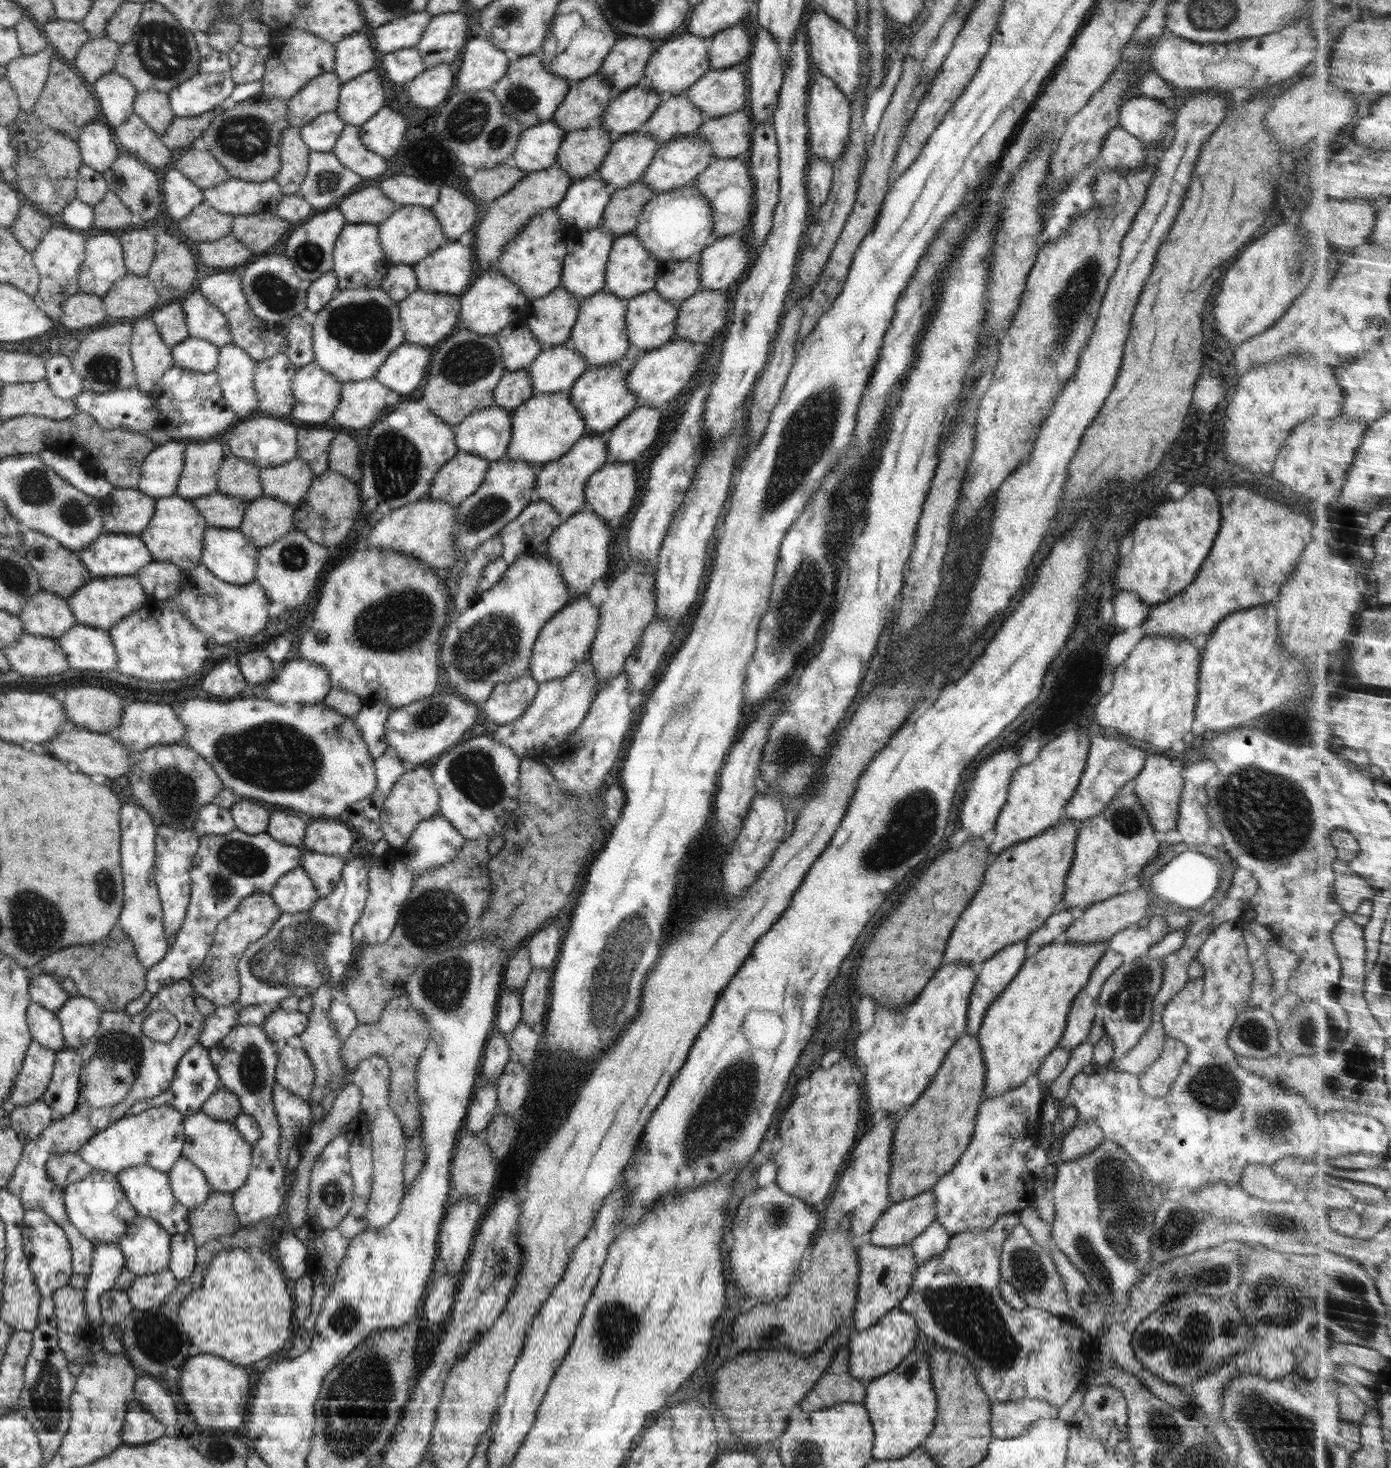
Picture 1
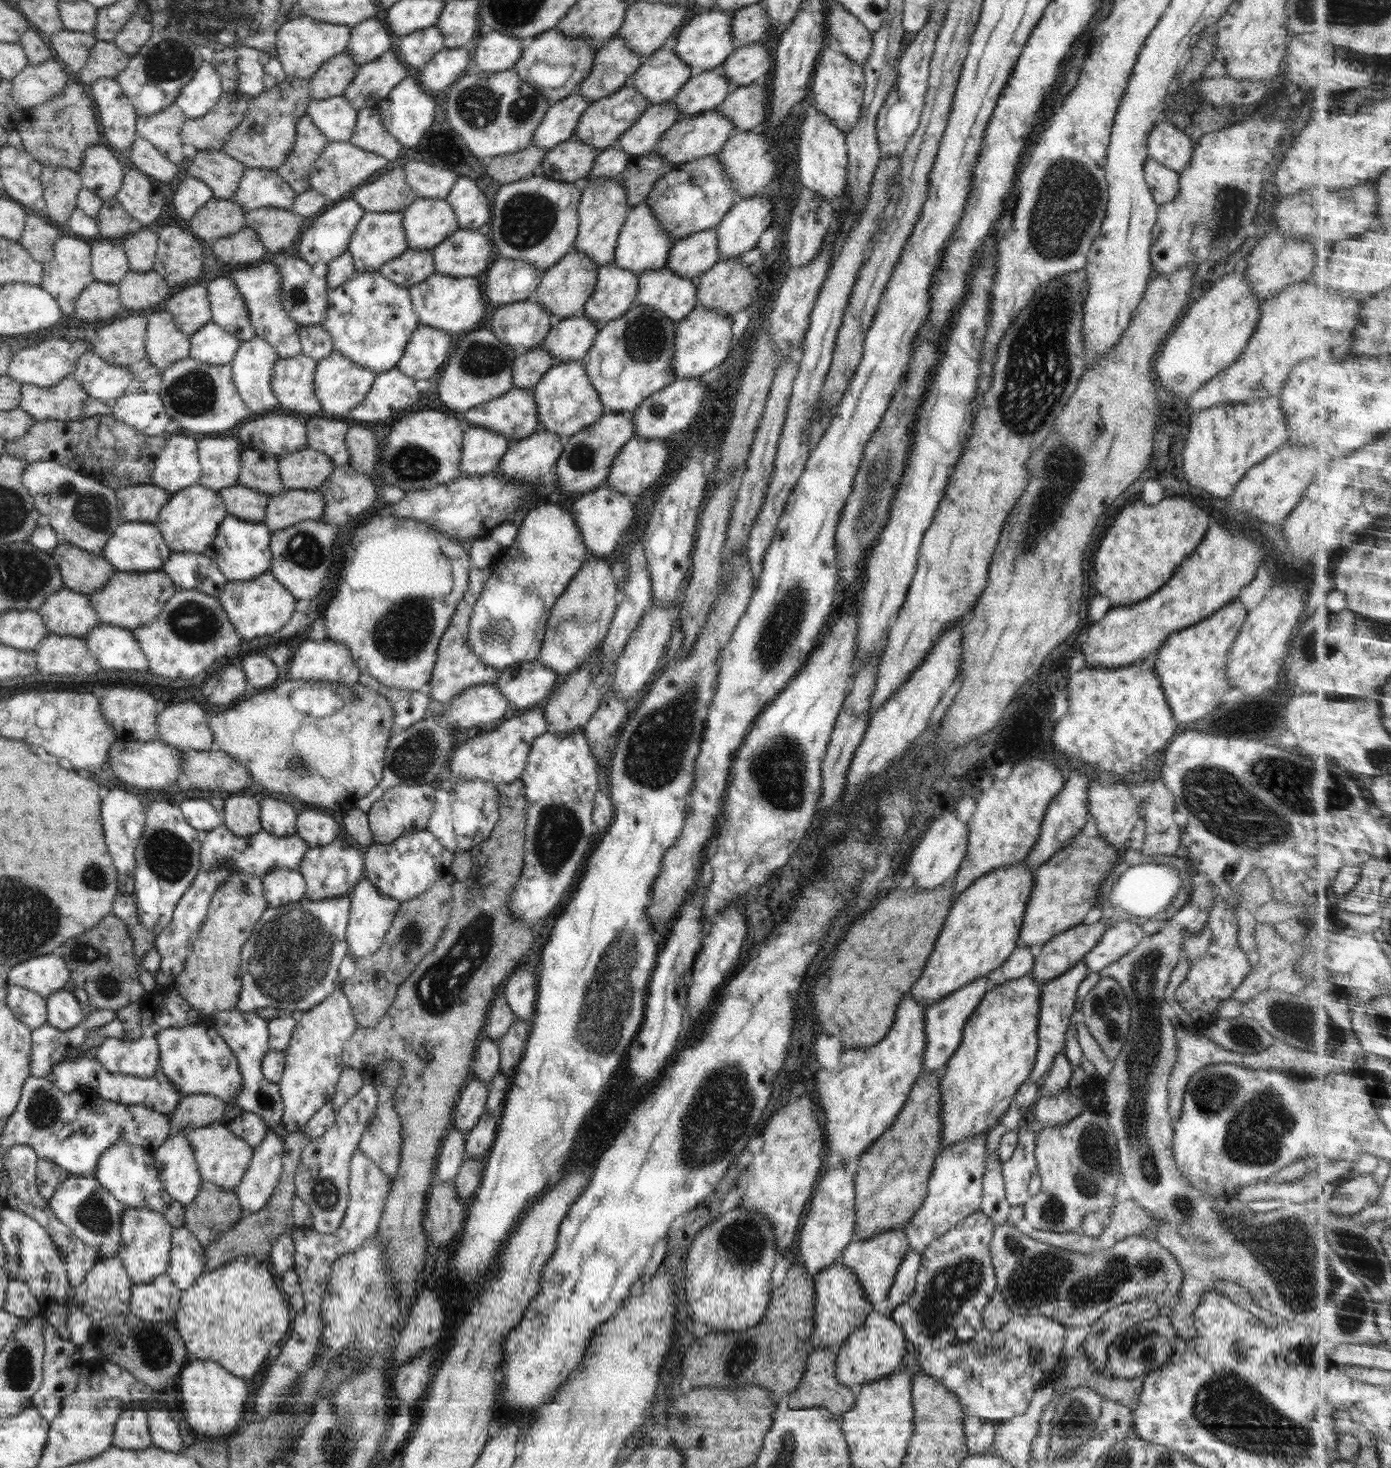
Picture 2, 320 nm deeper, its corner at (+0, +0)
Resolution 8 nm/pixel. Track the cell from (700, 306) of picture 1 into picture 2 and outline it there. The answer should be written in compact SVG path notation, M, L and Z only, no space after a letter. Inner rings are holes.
M719 258L697 286L697 305L728 317L748 307L757 293L758 280L740 259Z

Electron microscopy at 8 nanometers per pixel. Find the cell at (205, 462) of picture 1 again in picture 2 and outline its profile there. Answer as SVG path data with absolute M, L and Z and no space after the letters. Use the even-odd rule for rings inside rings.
M235 434L230 438L200 438L197 441L201 477L198 485L219 491L238 484L241 446Z

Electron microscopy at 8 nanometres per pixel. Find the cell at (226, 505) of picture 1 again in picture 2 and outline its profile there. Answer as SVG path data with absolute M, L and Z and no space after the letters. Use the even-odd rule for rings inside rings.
M236 484L220 489L218 494L228 515L248 522L262 523L265 520L269 497L259 490Z

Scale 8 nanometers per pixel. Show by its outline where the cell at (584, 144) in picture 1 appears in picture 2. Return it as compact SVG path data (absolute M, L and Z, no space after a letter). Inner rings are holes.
M630 83L622 86L617 92L609 93L604 98L589 103L588 108L582 113L574 136L576 140L592 145L598 151L614 147L625 130L628 130L636 119L647 109L647 100Z

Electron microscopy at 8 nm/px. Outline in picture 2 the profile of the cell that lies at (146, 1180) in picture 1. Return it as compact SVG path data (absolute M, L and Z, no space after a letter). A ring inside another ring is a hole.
M117 1142L109 1146L98 1159L94 1175L95 1179L118 1202L128 1209L147 1208L158 1211L170 1223L173 1229L185 1227L184 1204L175 1201L164 1188L155 1160L152 1154L141 1146L131 1145L127 1142Z

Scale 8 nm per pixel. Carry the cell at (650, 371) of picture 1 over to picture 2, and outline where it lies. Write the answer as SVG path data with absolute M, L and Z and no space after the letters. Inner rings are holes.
M696 306L686 318L676 323L676 339L674 339L673 371L678 379L705 378L722 364L730 352L732 344L732 316L728 317L714 310L706 310Z

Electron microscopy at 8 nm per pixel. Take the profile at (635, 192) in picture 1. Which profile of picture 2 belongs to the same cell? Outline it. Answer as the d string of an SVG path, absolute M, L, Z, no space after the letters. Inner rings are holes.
M656 150L642 156L631 157L622 172L622 184L626 189L627 203L630 207L644 203L654 183L673 169Z

